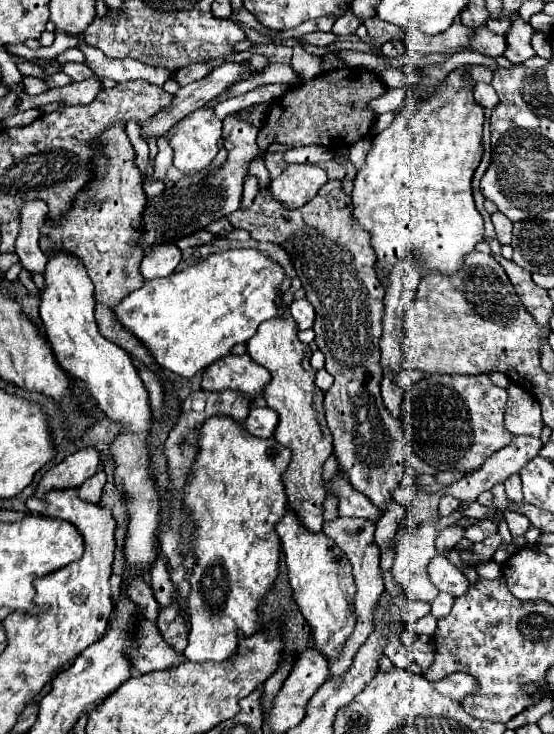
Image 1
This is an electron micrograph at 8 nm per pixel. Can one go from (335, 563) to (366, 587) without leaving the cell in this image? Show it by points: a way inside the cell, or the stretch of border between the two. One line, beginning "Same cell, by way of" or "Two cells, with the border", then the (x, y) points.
Two cells, with the border (322, 531), (343, 550), (352, 566), (352, 577), (355, 579), (356, 584), (352, 609), (355, 613), (356, 624), (348, 639)

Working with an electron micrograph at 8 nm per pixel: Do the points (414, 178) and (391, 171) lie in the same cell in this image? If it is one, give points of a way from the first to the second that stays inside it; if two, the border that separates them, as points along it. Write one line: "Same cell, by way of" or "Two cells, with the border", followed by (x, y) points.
Same cell, by way of (405, 176), (395, 157), (389, 167)

